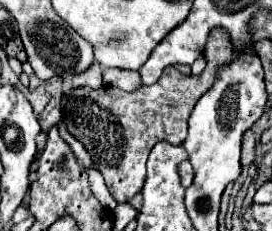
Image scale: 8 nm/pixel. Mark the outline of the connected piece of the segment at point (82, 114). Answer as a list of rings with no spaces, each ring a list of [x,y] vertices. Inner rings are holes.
[[[217,26],[206,42],[206,66],[199,76],[185,76],[169,66],[155,84],[141,86],[135,92],[101,86],[99,90],[75,88],[63,94],[61,112],[67,130],[85,146],[95,168],[105,176],[105,184],[117,202],[131,200],[143,188],[145,162],[157,142],[183,144],[193,106],[213,86],[217,68],[231,64],[235,56],[237,50],[229,34],[225,34],[225,28]]]

